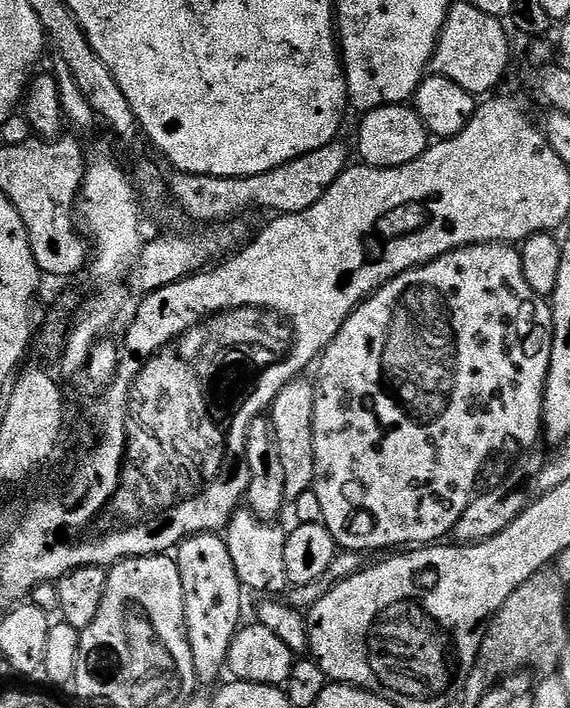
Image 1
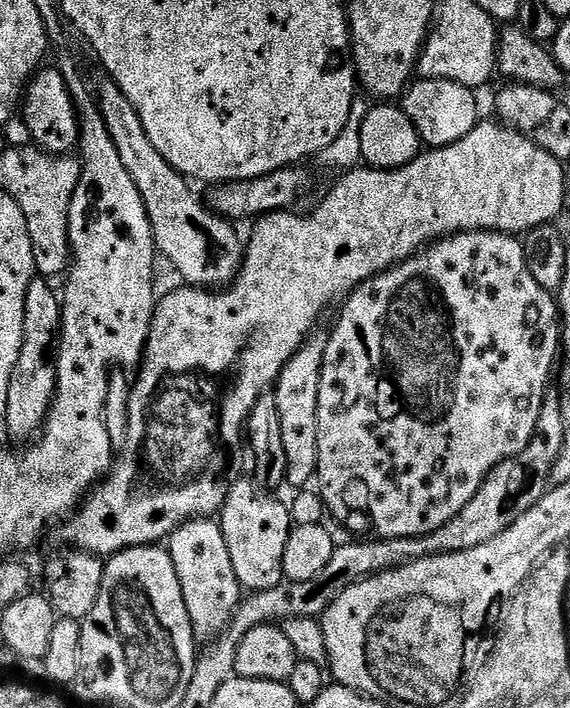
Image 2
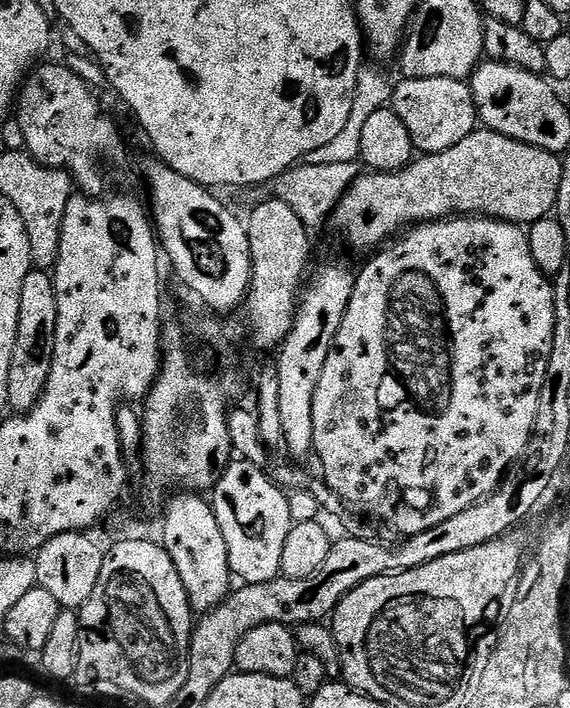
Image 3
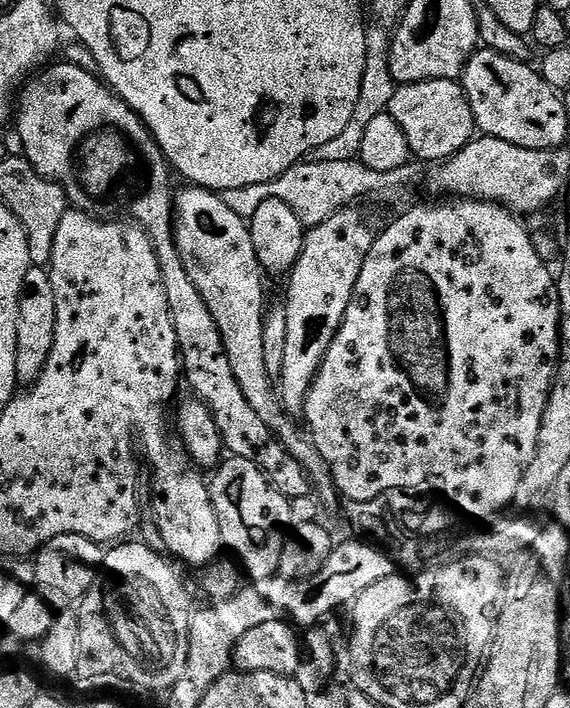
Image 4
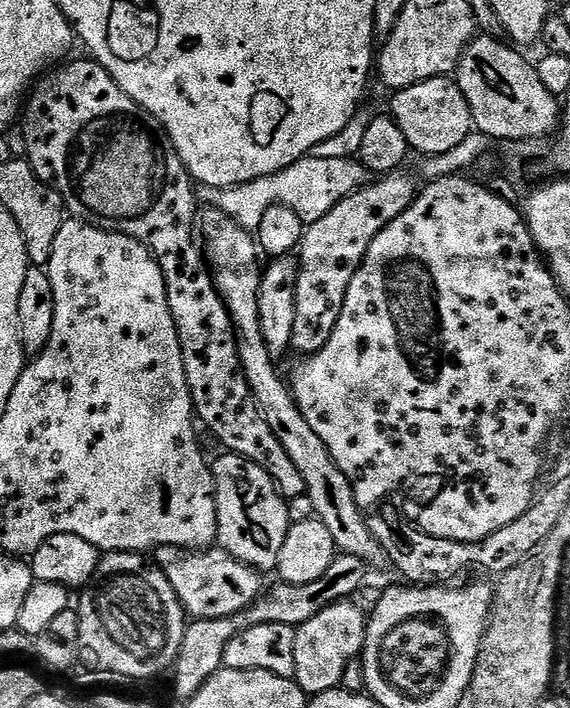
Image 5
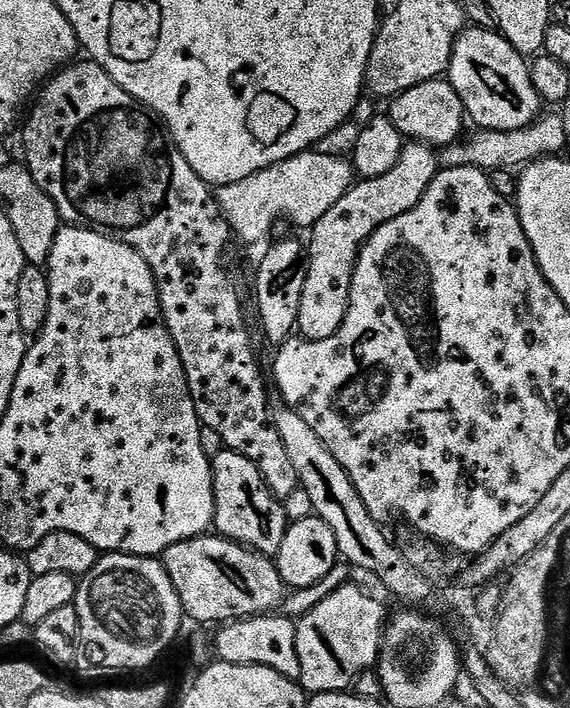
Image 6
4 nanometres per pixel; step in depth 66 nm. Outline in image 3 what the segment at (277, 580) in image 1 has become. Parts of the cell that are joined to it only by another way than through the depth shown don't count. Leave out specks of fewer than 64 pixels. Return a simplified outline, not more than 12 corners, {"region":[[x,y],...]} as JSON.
{"region":[[236,458],[211,489],[233,577],[281,575],[285,489]]}

